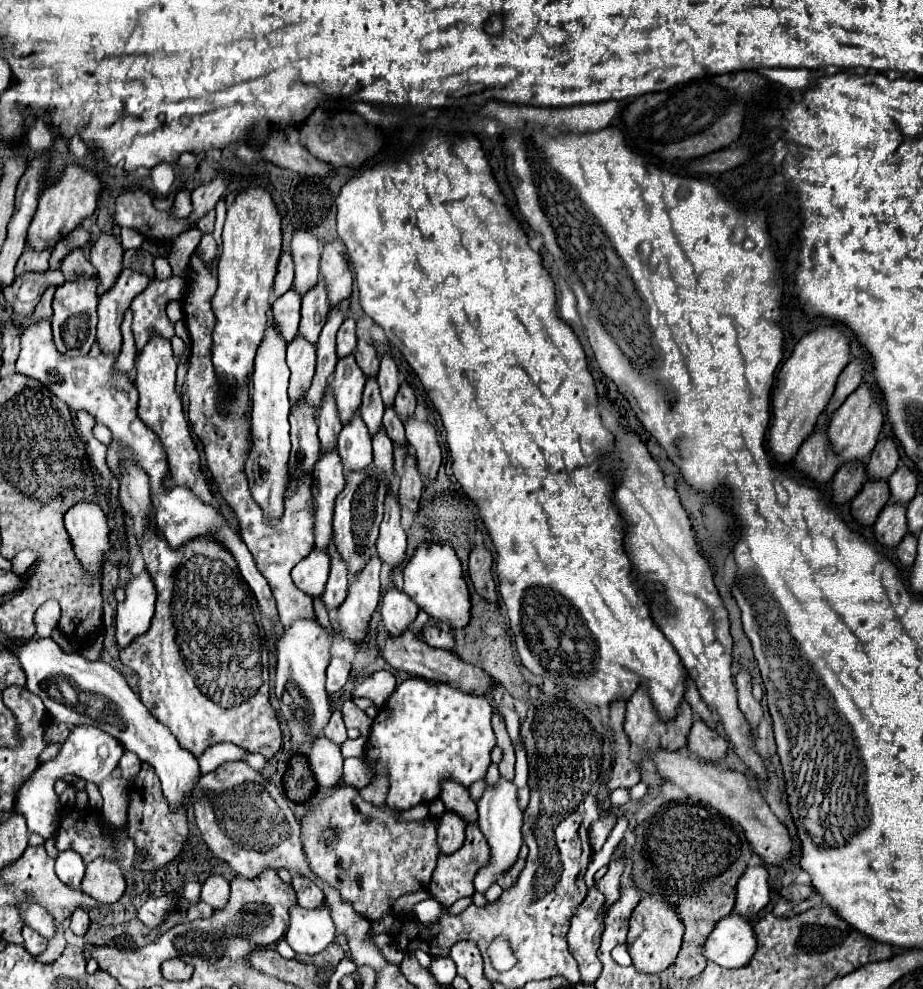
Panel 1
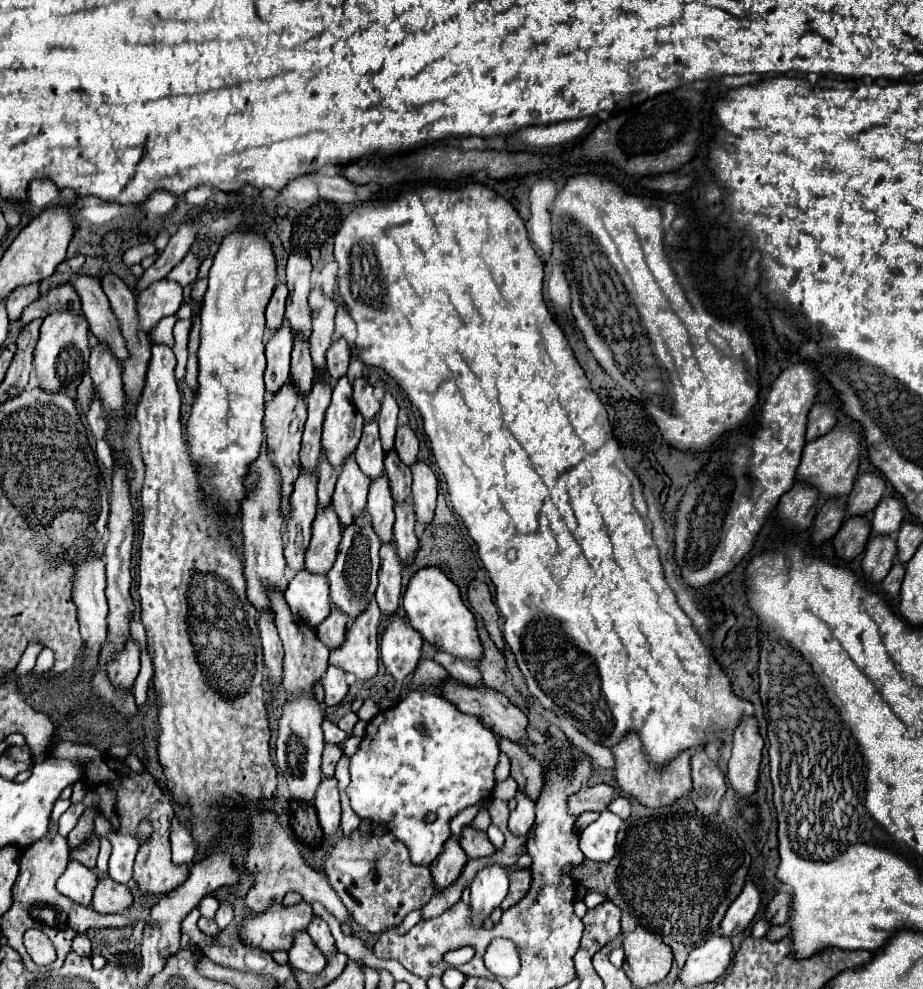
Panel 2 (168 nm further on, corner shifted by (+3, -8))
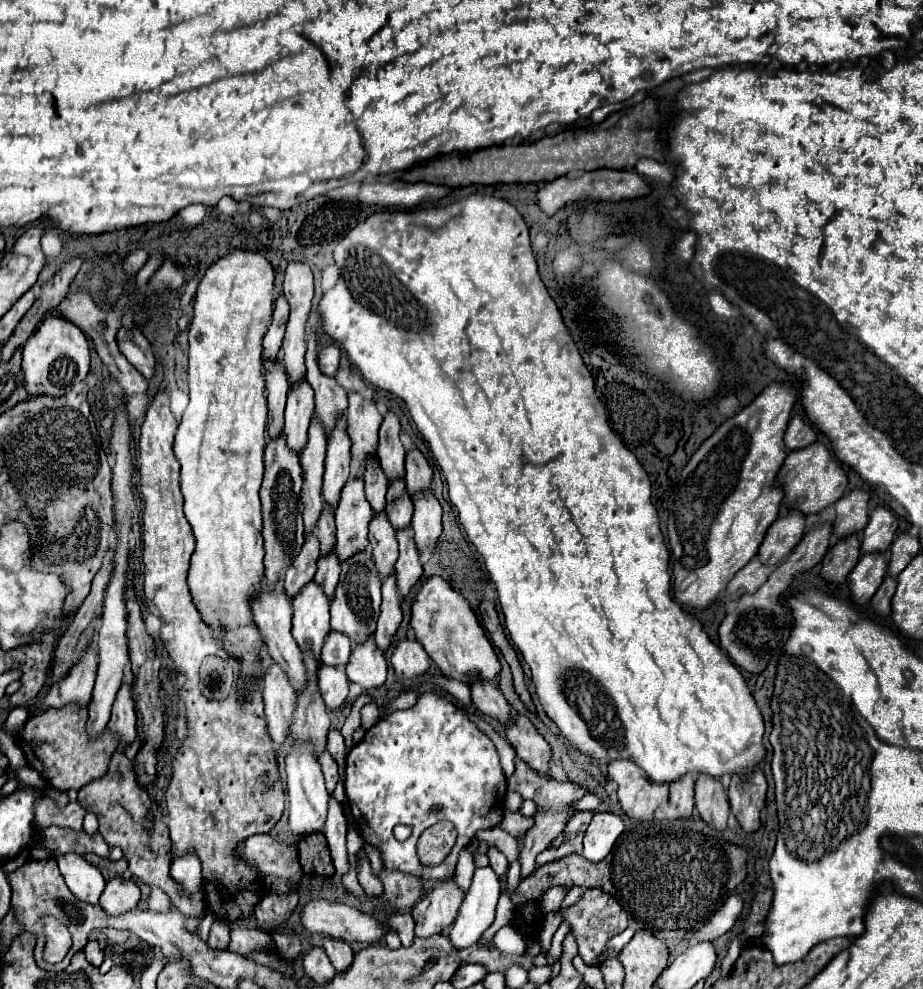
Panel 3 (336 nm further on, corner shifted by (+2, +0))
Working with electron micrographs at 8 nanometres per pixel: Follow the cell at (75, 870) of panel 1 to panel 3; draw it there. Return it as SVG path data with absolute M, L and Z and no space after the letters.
M76 853L60 855L58 867L68 889L74 893L74 897L92 905L98 903L102 889L106 885L98 867L94 867L82 855L76 855Z

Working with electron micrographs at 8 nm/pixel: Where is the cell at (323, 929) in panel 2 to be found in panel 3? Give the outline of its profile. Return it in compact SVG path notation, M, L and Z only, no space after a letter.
M324 937L322 947L324 947L324 951L326 951L328 959L334 963L336 971L344 971L344 969L350 965L350 961L352 961L352 953L354 953L354 951L352 951L352 949L350 949L350 945L348 945L348 943L344 943L342 939Z

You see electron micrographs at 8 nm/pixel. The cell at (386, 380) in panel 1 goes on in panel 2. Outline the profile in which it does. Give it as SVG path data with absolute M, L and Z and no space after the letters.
M385 395L381 411L377 415L377 425L379 425L379 433L381 433L381 445L383 445L385 453L389 453L395 447L393 441L395 441L395 431L397 431L397 413L399 413L399 407L397 407L395 399L391 395Z

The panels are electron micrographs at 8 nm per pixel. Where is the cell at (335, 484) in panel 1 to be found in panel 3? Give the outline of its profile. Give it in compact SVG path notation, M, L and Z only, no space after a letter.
M332 549L330 553L326 553L318 559L318 569L316 569L314 581L318 581L318 585L322 585L326 595L332 597L336 583L338 583L338 575L340 575L340 561L338 561L336 551Z

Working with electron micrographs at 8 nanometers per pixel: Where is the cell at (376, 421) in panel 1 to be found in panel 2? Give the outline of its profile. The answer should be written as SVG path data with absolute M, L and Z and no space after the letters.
M377 421L365 423L363 427L363 437L357 445L355 451L355 459L359 469L371 479L375 481L377 477L385 475L385 467L383 467L383 449L381 449L381 439L379 439L379 431L377 431Z

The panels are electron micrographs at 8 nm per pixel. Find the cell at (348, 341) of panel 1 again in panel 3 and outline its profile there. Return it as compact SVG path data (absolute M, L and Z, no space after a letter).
M336 343L324 347L318 355L318 363L320 363L322 373L334 377L336 371L338 371L338 365L340 365L340 347Z

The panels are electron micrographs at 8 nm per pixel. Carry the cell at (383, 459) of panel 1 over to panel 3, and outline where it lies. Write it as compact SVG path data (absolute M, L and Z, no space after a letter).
M386 511L374 513L370 521L370 533L368 541L374 553L374 561L380 569L380 577L388 575L394 569L394 563L398 559L398 541L396 541L396 529L390 523Z

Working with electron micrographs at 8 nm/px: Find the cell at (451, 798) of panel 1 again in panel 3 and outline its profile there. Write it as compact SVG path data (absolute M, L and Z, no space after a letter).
M492 845L488 847L486 855L488 855L488 859L490 859L490 867L492 867L498 875L504 875L506 869L508 869L508 859L506 859L498 849L494 849Z

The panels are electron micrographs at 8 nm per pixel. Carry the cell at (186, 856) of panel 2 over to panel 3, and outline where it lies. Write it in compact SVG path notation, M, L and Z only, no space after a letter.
M188 851L184 855L176 855L172 861L170 875L188 891L194 893L194 889L200 889L202 885L202 865L194 851Z

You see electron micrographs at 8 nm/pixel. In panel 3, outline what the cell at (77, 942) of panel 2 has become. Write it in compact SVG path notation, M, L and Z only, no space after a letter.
M88 941L86 947L84 947L84 955L86 955L88 963L92 963L94 967L100 967L100 963L102 963L102 959L104 959L104 953L102 953L98 941Z

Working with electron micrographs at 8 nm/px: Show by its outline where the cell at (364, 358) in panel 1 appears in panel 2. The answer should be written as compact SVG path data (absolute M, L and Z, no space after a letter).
M363 377L355 379L353 383L353 405L363 415L365 423L373 421L381 409L379 401L373 397L373 387Z

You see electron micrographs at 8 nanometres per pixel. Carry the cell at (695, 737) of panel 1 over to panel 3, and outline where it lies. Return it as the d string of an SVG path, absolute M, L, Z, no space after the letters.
M698 775L696 779L696 809L704 821L710 821L716 829L726 829L726 819L730 813L728 795L722 783L710 775Z

